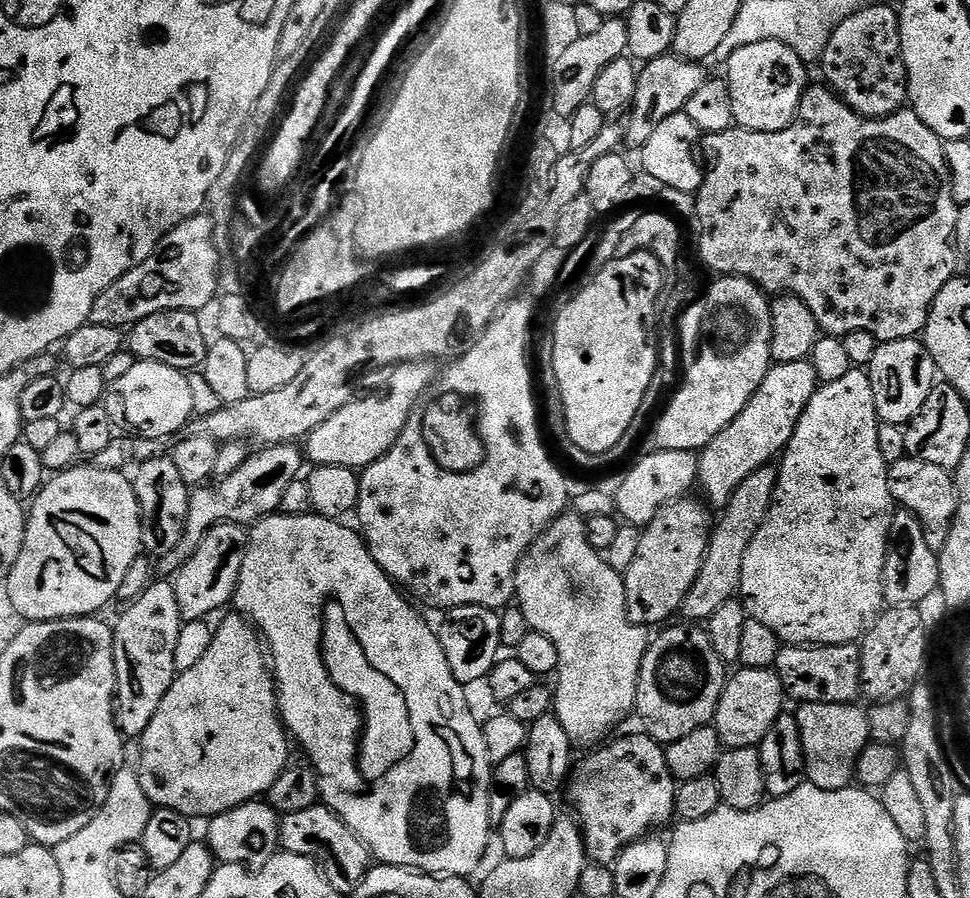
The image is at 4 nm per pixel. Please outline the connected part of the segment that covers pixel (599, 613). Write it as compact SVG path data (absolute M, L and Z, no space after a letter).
M565 514L553 520L543 532L537 536L536 540L528 548L528 553L520 559L520 565L516 568L516 594L515 603L520 603L520 612L524 615L524 620L528 623L527 627L533 632L546 634L558 646L558 666L556 672L560 681L554 684L554 715L558 722L562 722L562 730L566 730L566 738L570 738L573 749L592 750L597 746L603 745L609 739L610 734L615 733L620 723L629 715L630 717L636 710L636 695L638 694L638 678L640 677L640 667L642 658L646 654L650 643L650 632L645 625L630 622L628 617L628 603L624 593L624 578L621 573L615 572L607 559L599 551L592 548L590 542L586 540L584 530L585 521L575 514Z

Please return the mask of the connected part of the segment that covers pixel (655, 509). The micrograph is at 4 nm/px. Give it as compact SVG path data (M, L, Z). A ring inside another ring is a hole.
M652 450L624 476L620 489L615 489L616 511L621 521L643 526L656 517L667 504L687 497L698 480L700 461L696 452L686 450Z

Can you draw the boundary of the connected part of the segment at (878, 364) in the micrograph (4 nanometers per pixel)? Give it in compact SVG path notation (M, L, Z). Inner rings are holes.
M919 339L885 340L879 345L874 358L866 366L870 386L874 390L874 406L877 417L885 424L908 425L918 410L930 398L930 390L938 383L934 358Z

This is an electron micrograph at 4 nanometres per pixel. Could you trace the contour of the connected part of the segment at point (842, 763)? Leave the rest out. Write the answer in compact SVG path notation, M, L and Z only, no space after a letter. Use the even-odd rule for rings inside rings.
M855 703L851 704L802 704L795 709L798 722L798 734L802 738L802 754L804 755L804 771L807 783L818 786L822 790L842 790L853 783L856 763L862 750L870 743L868 735L868 713Z

